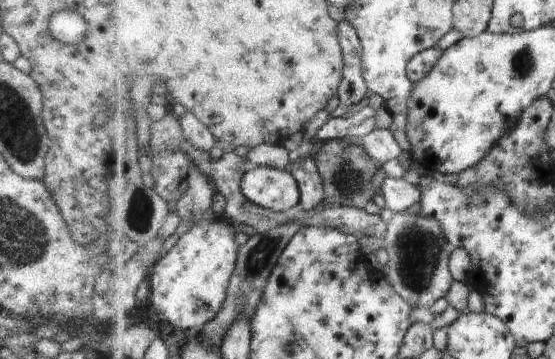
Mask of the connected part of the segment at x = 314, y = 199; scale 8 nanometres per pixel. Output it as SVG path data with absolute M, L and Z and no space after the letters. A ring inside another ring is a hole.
M315 152L313 154L290 167L303 193L299 206L306 212L316 210L326 199L325 180L317 166Z

